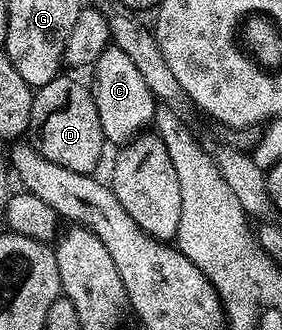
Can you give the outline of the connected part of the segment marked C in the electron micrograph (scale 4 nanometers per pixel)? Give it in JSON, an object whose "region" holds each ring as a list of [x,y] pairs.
{"region":[[[108,44],[105,51],[93,66],[95,85],[93,92],[97,103],[97,115],[101,119],[101,131],[108,142],[115,147],[122,147],[134,140],[148,128],[147,125],[156,120],[157,102],[155,96],[145,87],[145,79],[141,79],[141,71],[129,60],[129,55],[121,51],[116,45]]]}

